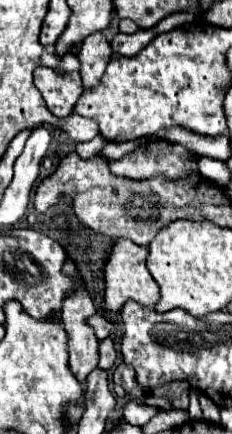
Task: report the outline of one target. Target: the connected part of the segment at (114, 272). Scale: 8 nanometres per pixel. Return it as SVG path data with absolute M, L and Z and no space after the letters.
M116 238L112 242L108 258L104 262L104 284L106 284L104 304L106 304L106 310L120 312L120 308L126 300L136 300L142 306L154 306L154 302L158 300L158 284L146 270L146 256L148 256L146 246L138 246L126 238Z

